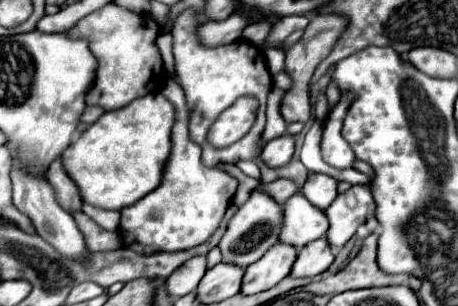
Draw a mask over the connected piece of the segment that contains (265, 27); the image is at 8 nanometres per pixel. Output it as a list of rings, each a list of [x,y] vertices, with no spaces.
[[[259,21],[259,23],[251,23],[249,27],[245,27],[243,37],[249,39],[249,43],[253,43],[257,47],[265,47],[265,39],[267,39],[269,31],[271,31],[271,25],[267,21],[265,23]]]

